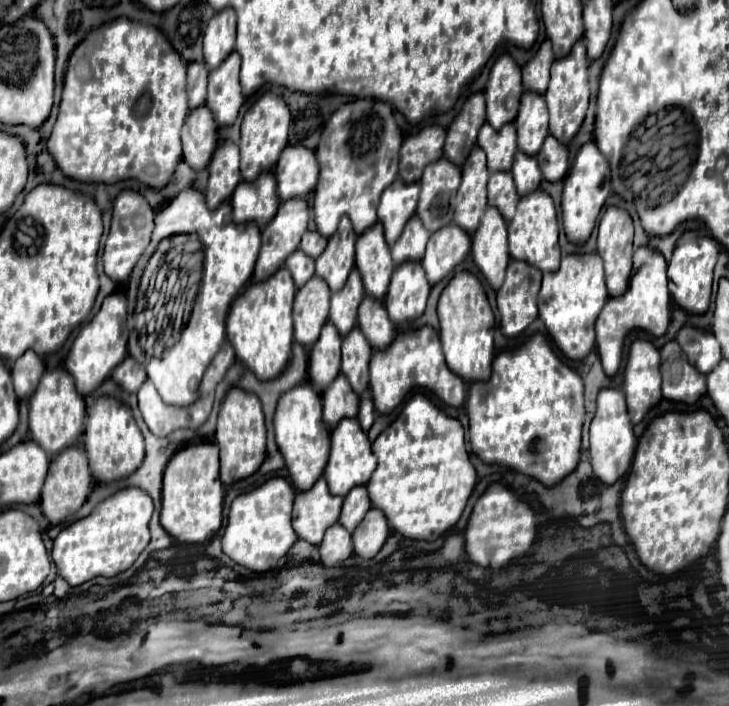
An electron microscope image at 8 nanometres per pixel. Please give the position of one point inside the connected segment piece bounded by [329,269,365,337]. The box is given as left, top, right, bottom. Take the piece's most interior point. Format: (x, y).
(343, 314)

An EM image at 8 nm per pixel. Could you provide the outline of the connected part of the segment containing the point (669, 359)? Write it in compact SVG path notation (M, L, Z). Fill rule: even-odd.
M671 341L661 349L661 375L663 397L669 401L695 405L699 397L707 393L705 377L689 365L677 341Z

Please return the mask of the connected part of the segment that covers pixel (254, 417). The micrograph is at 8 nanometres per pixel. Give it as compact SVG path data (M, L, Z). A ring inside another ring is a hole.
M233 387L219 411L217 419L217 433L215 433L217 445L219 445L219 455L221 455L221 481L225 485L231 485L239 479L245 479L253 475L261 463L265 461L265 421L263 421L263 411L261 411L261 401L257 395L243 391L239 387Z

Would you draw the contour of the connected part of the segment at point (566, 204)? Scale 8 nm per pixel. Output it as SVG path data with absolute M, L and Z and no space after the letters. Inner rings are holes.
M587 143L581 147L577 153L577 159L565 177L563 183L561 214L562 227L565 229L565 235L571 243L585 243L597 223L597 217L601 213L601 207L605 205L605 199L611 193L611 169L607 159L601 155L595 143Z

